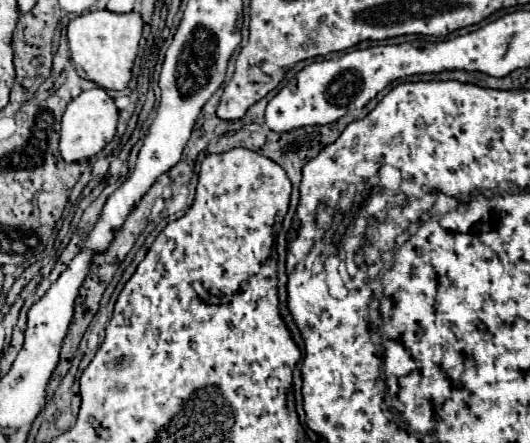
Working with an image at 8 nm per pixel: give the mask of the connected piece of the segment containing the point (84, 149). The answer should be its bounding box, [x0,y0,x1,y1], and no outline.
[59,87,117,163]

